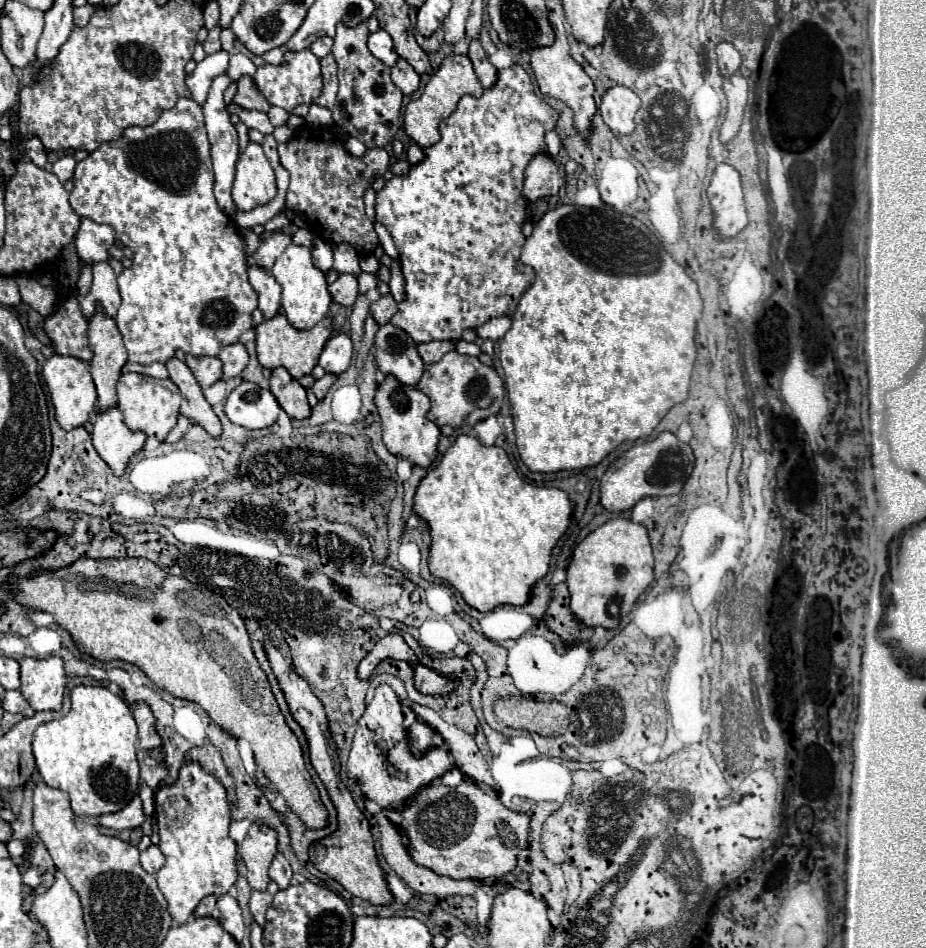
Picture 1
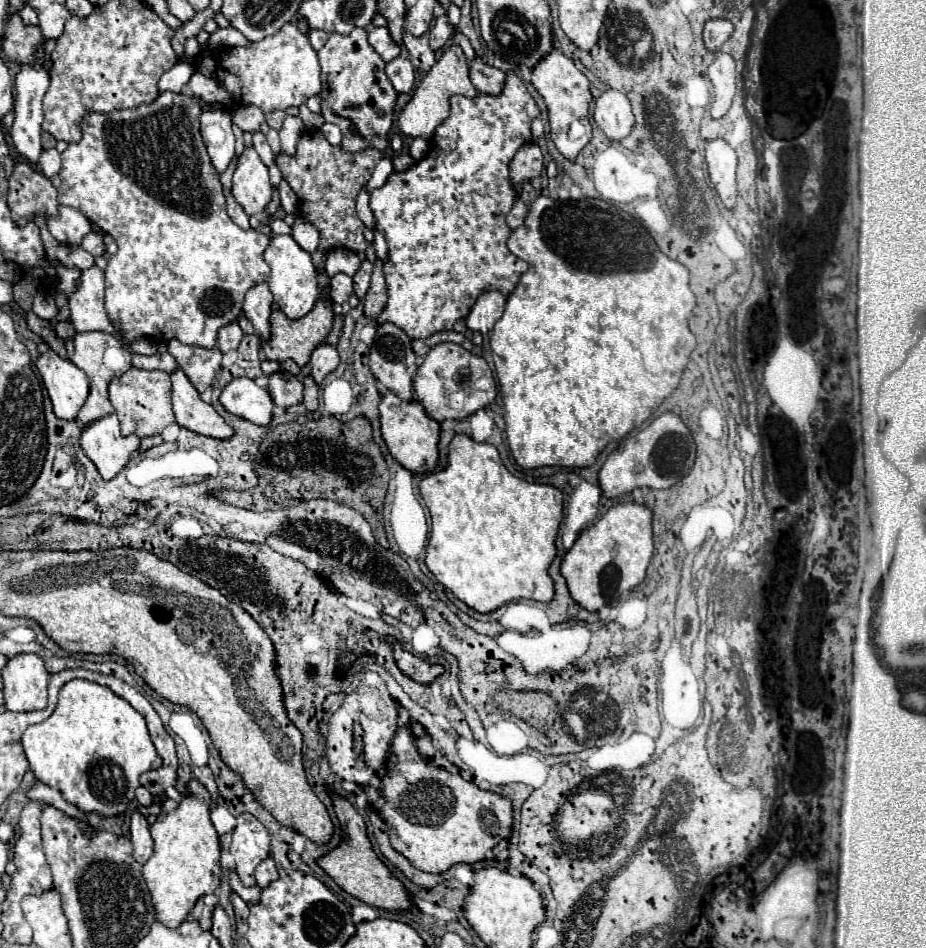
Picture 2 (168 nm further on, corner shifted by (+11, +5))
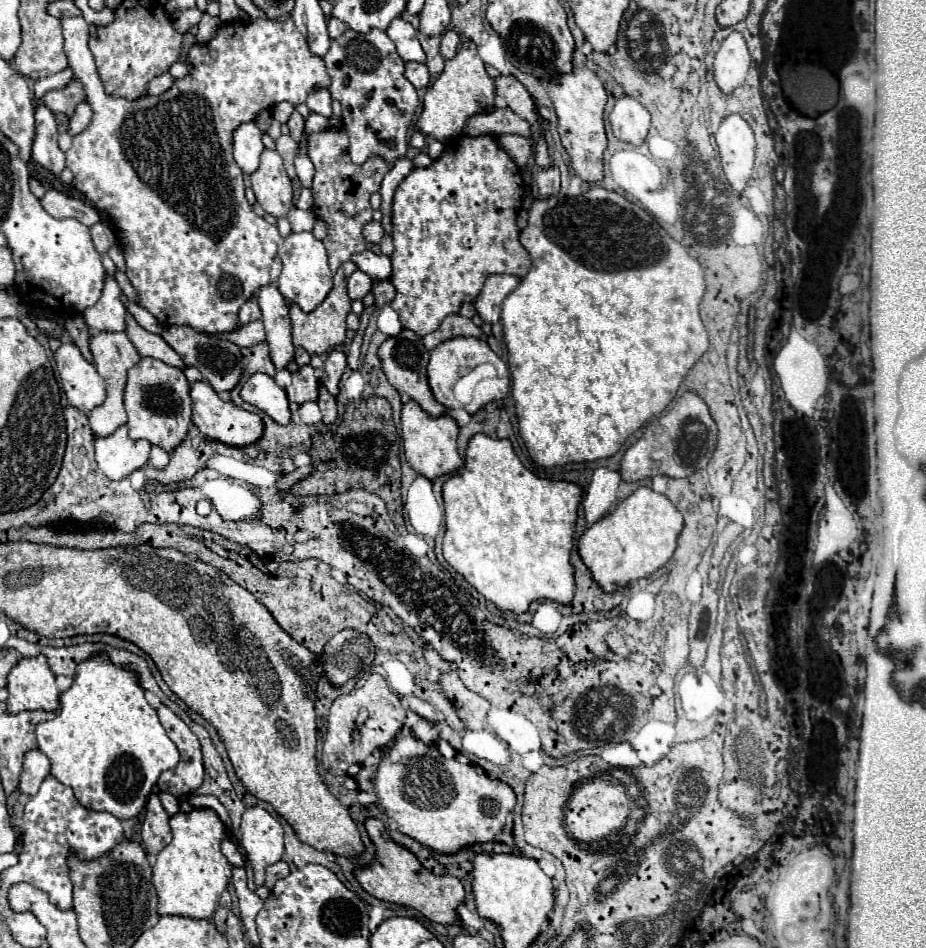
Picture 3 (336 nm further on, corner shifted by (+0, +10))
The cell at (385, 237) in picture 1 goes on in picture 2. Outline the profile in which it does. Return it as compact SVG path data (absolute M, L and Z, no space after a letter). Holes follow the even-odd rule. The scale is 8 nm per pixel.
M363 189L357 197L357 215L359 219L365 223L365 227L373 229L375 227L375 219L373 219L373 211L369 207L369 193Z

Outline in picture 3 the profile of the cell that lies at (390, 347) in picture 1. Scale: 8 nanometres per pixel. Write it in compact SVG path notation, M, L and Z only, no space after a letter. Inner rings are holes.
M404 328L398 336L388 338L378 354L380 354L380 362L382 362L382 370L388 378L388 382L398 390L398 392L406 392L412 400L416 400L430 416L440 416L446 412L446 408L442 404L438 404L430 392L428 380L426 380L426 366L428 366L428 350L424 348L424 344L420 342L422 338L418 334L414 334L412 330Z

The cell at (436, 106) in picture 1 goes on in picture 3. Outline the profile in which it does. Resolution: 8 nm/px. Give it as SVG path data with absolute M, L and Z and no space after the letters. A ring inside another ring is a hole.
M464 40L462 48L454 58L446 60L442 74L434 80L434 84L426 90L422 100L422 114L416 122L418 130L426 136L434 136L438 142L446 142L458 136L466 124L466 120L484 110L484 106L494 104L494 82L484 70L484 62L476 52L476 44L472 40Z

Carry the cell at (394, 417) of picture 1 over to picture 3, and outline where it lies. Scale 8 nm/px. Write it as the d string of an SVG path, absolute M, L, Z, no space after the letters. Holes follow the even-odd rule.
M414 400L402 404L402 440L404 440L406 460L418 474L426 476L428 480L452 474L462 468L462 458L458 456L456 450L456 436L458 436L458 424L452 420L450 414L432 418Z

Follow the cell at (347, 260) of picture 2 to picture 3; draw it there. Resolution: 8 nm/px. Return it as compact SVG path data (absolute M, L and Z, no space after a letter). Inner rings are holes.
M364 250L360 254L352 254L350 258L362 272L366 272L370 278L376 278L376 280L388 280L390 278L390 272L392 272L392 266L390 266L390 258L384 256L384 254L374 254L370 250Z

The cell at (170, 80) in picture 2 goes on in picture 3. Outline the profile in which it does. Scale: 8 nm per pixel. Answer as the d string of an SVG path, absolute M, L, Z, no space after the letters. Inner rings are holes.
M164 72L164 74L160 74L158 78L154 78L154 80L148 84L148 94L158 96L158 94L166 92L172 84L174 84L174 76L172 76L170 72Z

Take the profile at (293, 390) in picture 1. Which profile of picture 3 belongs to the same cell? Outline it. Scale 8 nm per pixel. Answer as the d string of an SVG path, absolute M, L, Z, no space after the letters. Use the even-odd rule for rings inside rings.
M302 366L292 374L292 384L286 388L288 400L296 404L304 404L318 398L318 380L314 376L312 366Z

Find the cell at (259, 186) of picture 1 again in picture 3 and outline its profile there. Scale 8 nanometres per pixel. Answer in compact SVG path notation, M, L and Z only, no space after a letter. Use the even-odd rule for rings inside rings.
M276 150L260 154L260 166L250 174L252 190L258 204L274 218L286 216L292 208L292 184L284 170L282 158Z

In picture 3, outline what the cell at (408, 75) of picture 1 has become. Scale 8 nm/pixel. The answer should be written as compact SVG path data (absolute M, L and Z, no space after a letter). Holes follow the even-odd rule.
M406 62L404 76L408 78L408 82L412 82L414 88L426 88L430 82L428 68L424 64L418 64L418 62Z

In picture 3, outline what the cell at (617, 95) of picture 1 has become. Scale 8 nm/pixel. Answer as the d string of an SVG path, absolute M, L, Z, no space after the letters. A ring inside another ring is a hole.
M622 96L610 112L610 124L616 138L630 144L642 144L650 128L650 114L636 98Z

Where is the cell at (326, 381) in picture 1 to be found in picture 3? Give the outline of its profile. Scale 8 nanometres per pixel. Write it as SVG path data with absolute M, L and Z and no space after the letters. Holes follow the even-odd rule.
M320 384L320 394L318 394L318 406L322 410L322 416L324 416L324 422L330 424L336 420L336 400L334 396Z

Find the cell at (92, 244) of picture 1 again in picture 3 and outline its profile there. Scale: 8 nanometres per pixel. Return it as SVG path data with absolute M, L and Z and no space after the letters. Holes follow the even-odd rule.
M50 188L40 202L46 208L46 212L52 214L54 218L76 218L84 226L94 226L100 220L98 212L92 206L88 206L82 200L70 198L70 196L66 196L54 188Z

